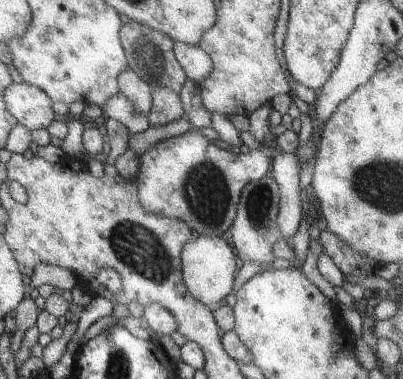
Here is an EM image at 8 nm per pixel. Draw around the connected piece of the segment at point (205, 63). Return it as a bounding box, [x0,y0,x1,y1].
[175,42,213,86]

